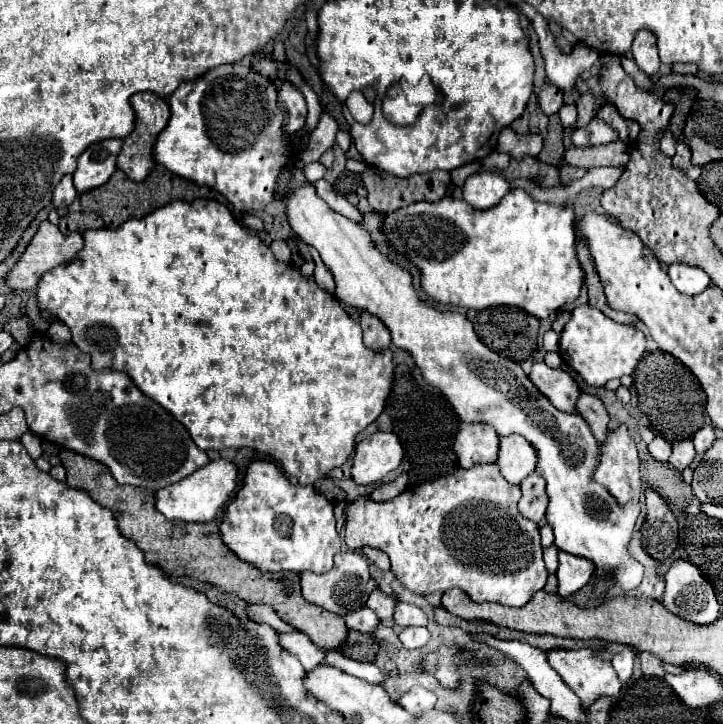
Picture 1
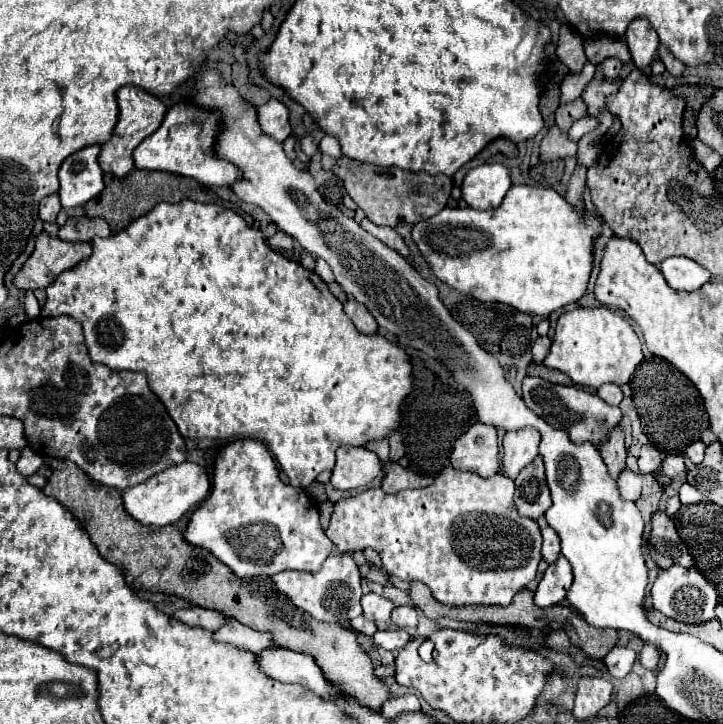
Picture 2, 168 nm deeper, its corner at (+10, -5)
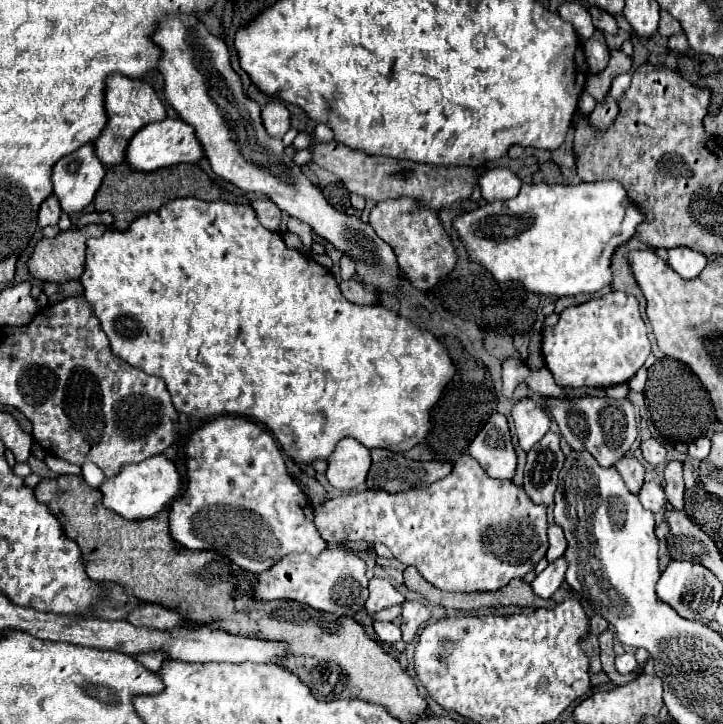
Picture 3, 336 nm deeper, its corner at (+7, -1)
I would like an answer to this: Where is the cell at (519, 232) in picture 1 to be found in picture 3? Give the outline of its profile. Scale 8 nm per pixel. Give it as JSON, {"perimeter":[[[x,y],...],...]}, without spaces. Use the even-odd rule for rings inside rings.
{"perimeter":[[[615,180],[581,182],[575,186],[565,184],[523,184],[521,192],[513,200],[485,204],[473,212],[467,212],[455,220],[469,254],[475,262],[481,262],[499,282],[519,280],[529,292],[543,296],[575,296],[581,292],[595,294],[611,284],[613,252],[635,238],[637,226],[645,220],[643,210],[627,196],[625,188]]]}

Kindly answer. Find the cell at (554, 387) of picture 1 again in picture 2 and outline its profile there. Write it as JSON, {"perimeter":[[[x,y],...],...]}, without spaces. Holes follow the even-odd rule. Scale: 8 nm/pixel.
{"perimeter":[[[526,376],[522,382],[522,392],[524,392],[524,402],[530,410],[534,410],[540,418],[544,418],[550,426],[566,430],[574,442],[592,442],[594,446],[598,446],[606,438],[608,430],[616,426],[622,418],[620,408],[610,406],[600,396],[594,396],[580,388],[552,384],[550,380],[538,376]]]}

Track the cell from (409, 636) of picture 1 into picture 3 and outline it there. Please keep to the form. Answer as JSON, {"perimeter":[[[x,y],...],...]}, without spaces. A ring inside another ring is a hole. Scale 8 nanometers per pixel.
{"perimeter":[[[375,620],[373,622],[373,630],[375,630],[375,634],[377,634],[377,638],[381,642],[395,644],[395,642],[401,640],[401,628],[395,626],[393,622],[379,622],[379,620]]]}

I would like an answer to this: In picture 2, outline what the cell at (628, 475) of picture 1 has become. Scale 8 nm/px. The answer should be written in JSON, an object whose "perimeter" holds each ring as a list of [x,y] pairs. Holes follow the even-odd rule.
{"perimeter":[[[630,468],[622,470],[622,474],[618,474],[616,484],[618,484],[618,490],[620,490],[620,494],[622,494],[624,500],[632,500],[632,502],[636,502],[636,500],[640,498],[642,480],[640,480],[640,476],[638,476],[636,472],[632,472]]]}

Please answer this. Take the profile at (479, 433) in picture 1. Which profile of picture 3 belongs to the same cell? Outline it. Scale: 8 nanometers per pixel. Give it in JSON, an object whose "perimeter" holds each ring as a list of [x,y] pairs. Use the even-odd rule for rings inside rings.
{"perimeter":[[[493,414],[469,446],[469,454],[481,468],[497,480],[511,480],[517,468],[517,452],[511,442],[507,418]]]}

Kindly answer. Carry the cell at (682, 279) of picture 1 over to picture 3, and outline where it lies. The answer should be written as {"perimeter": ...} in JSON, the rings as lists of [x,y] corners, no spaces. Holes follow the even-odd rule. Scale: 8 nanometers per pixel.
{"perimeter":[[[671,248],[669,250],[669,264],[675,272],[679,272],[683,278],[697,278],[699,272],[705,268],[707,258],[697,252],[697,250],[689,250],[689,248]]]}

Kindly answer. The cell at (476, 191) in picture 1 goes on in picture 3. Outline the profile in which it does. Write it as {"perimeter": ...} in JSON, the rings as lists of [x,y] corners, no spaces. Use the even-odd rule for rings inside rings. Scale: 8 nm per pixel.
{"perimeter":[[[491,168],[479,180],[479,188],[483,192],[485,202],[515,198],[521,188],[521,180],[509,168]]]}

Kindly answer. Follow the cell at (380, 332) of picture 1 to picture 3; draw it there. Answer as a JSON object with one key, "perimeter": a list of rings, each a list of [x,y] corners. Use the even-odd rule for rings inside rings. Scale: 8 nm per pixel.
{"perimeter":[[[357,278],[339,282],[339,288],[349,302],[357,302],[357,304],[377,304],[379,302],[379,298],[371,290],[367,290],[367,286]]]}

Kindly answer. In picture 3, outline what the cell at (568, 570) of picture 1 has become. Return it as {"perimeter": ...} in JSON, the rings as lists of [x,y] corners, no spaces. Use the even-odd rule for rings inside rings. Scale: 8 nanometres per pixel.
{"perimeter":[[[557,558],[555,562],[551,562],[541,574],[535,576],[535,580],[531,582],[531,588],[537,596],[541,598],[551,598],[553,592],[561,586],[561,582],[565,580],[565,572],[567,572],[567,560],[565,558]]]}

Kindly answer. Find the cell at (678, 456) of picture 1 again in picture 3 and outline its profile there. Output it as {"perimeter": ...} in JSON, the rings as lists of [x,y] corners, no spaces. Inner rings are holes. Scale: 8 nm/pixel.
{"perimeter":[[[669,462],[665,468],[665,498],[667,502],[675,508],[675,510],[683,510],[685,502],[683,502],[683,494],[685,494],[685,486],[683,486],[683,468],[681,462]]]}

